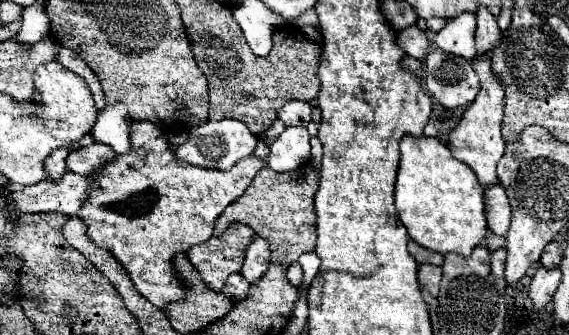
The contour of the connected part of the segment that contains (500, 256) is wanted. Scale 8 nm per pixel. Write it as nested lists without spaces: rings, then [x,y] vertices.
[[[498,249],[492,253],[492,273],[496,277],[504,277],[504,263],[506,263],[506,249]]]

